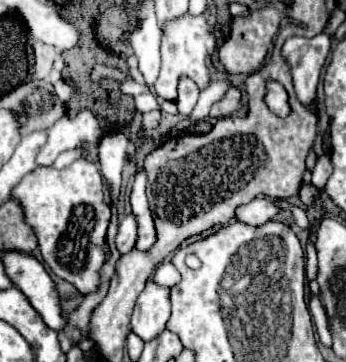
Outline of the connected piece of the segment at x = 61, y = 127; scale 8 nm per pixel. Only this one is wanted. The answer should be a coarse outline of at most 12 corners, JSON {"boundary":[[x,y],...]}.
{"boundary":[[91,108],[65,114],[51,126],[37,164],[61,152],[97,144],[105,130]]}

